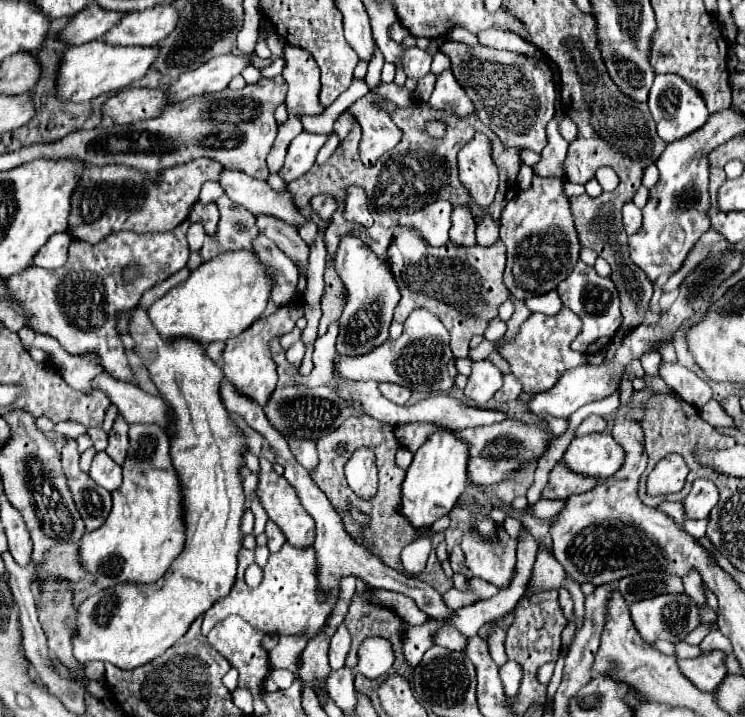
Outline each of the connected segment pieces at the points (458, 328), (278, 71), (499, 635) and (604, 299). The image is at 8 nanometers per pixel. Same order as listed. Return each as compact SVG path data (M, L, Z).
M448 241L444 247L430 247L426 253L412 251L406 243L400 243L398 249L400 251L386 253L402 293L400 305L394 311L394 321L402 323L414 307L424 307L436 313L448 329L452 353L456 357L468 357L470 339L488 329L488 323L498 317L498 307L508 299L508 289L502 283L506 265L502 241L492 247L476 245L472 249L462 249Z
M278 57L278 59L274 59L274 63L270 67L262 69L262 75L264 77L278 77L278 75L282 75L284 67L286 67L286 61L282 57Z
M513 611L504 616L503 619L496 624L494 631L492 631L490 637L488 638L490 655L499 668L508 661L504 648L504 640L506 636L506 629L508 629L508 627L512 624L512 621Z
M578 261L574 265L574 271L558 285L558 295L562 303L568 305L568 309L576 311L576 315L582 319L582 331L572 341L572 349L582 353L596 353L602 347L606 347L622 321L618 309L618 293L612 281L608 277L600 277L594 267Z

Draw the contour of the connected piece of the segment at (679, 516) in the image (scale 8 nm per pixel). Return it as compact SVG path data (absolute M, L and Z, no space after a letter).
M664 501L658 509L662 509L664 513L670 513L670 517L672 517L678 525L682 525L682 521L686 519L686 513L684 513L682 507L684 507L684 505L680 505L680 503L668 503L668 501Z

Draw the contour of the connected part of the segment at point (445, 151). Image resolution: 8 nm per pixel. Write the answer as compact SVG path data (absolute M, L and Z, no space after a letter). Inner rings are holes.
M414 101L410 107L396 107L396 111L390 111L390 117L396 123L396 127L402 131L402 139L392 151L382 155L380 163L376 163L374 167L362 165L362 161L358 157L358 143L360 143L362 133L360 133L360 127L354 123L348 137L338 145L338 149L332 153L332 157L324 165L320 165L320 167L314 165L302 179L296 179L286 187L288 191L292 191L292 197L296 199L298 205L308 205L308 201L318 193L332 193L336 197L338 209L332 215L328 229L326 229L326 249L330 255L336 251L340 237L344 233L354 231L354 223L344 219L344 207L346 207L344 197L346 197L346 191L350 185L362 187L368 195L374 225L362 229L360 237L364 239L364 243L370 245L370 249L376 255L386 253L388 245L392 243L394 229L398 227L400 215L404 215L408 211L420 211L424 205L434 203L438 199L450 201L454 207L458 207L458 205L472 207L468 191L462 187L462 183L458 179L456 155L458 155L460 147L466 141L470 141L476 131L494 135L484 123L478 121L476 111L466 117L458 117L456 113L452 113L448 109L434 109L428 103ZM430 117L440 117L446 121L446 135L442 139L434 139L424 131L424 121L428 121Z

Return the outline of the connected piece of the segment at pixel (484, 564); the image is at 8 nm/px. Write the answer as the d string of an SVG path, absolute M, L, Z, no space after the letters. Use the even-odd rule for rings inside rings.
M496 525L494 537L496 541L476 529L468 529L462 535L460 547L474 577L482 577L506 589L516 565L516 545L510 545L510 537L502 525Z

